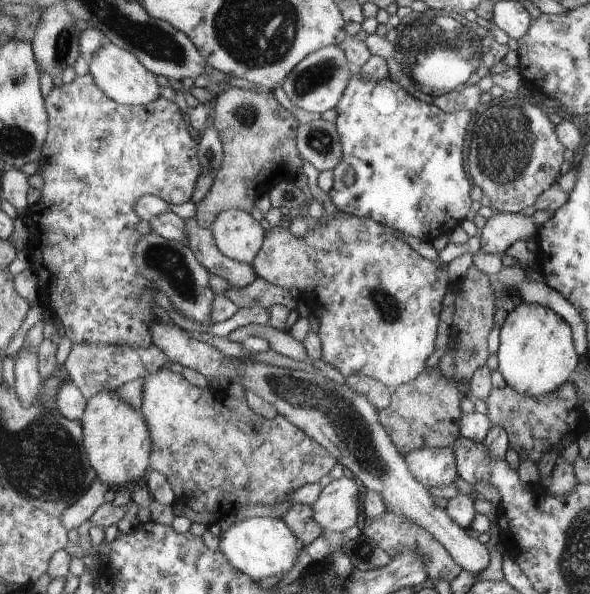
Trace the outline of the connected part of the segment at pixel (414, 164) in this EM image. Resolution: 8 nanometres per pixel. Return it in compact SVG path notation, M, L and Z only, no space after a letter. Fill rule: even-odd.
M353 72L352 79L346 86L343 96L339 99L336 110L338 114L334 123L340 134L342 159L333 169L334 181L332 188L328 192L328 196L341 213L376 220L390 230L399 231L401 234L407 234L407 236L415 236L415 238L421 238L423 242L430 243L433 243L434 239L443 234L449 235L456 226L459 226L460 223L465 220L465 216L467 216L467 212L469 212L469 208L471 208L471 204L473 204L471 196L469 195L472 181L470 180L468 173L465 172L463 152L467 126L469 126L469 122L471 122L471 112L443 112L443 110L437 108L434 104L427 104L412 97L403 87L401 87L401 85L399 85L399 83L396 83L389 78L378 82L365 82L361 79L359 74ZM347 170L353 170L355 173L355 182L352 186L346 186L342 180L343 174L345 174Z

